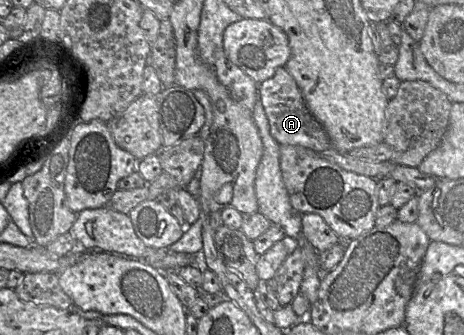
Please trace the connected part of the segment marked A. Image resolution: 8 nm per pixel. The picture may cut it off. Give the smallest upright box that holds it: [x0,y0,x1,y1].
[258,67,333,153]

